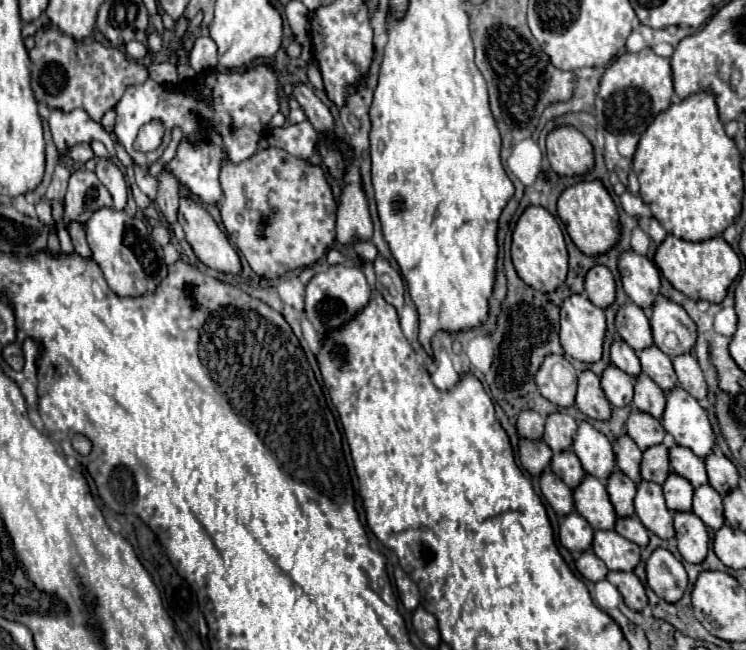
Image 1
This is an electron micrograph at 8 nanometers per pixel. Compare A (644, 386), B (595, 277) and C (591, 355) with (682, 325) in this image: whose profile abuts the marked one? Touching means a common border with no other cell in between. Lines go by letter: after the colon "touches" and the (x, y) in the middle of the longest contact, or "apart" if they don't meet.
A: apart
B: apart
C: apart

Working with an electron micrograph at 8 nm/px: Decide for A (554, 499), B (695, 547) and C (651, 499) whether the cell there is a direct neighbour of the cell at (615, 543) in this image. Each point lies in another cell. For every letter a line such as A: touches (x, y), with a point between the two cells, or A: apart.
A: apart
B: apart
C: apart

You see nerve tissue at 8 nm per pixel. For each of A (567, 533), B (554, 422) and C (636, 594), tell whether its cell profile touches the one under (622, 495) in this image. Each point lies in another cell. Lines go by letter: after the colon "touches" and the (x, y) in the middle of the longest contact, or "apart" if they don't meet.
A: apart
B: apart
C: apart

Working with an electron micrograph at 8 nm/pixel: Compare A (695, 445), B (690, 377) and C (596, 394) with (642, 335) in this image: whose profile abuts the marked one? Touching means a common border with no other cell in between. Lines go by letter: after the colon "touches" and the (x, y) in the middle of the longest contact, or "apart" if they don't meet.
A: apart
B: apart
C: apart

